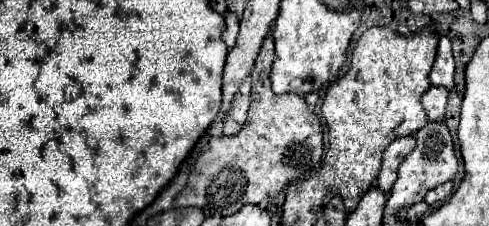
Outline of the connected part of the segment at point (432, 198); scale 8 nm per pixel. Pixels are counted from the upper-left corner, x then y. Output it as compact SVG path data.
M448 181L448 183L444 183L444 185L436 187L436 189L430 189L426 193L426 199L424 201L428 205L438 205L438 203L444 203L450 195L452 195L452 181Z

